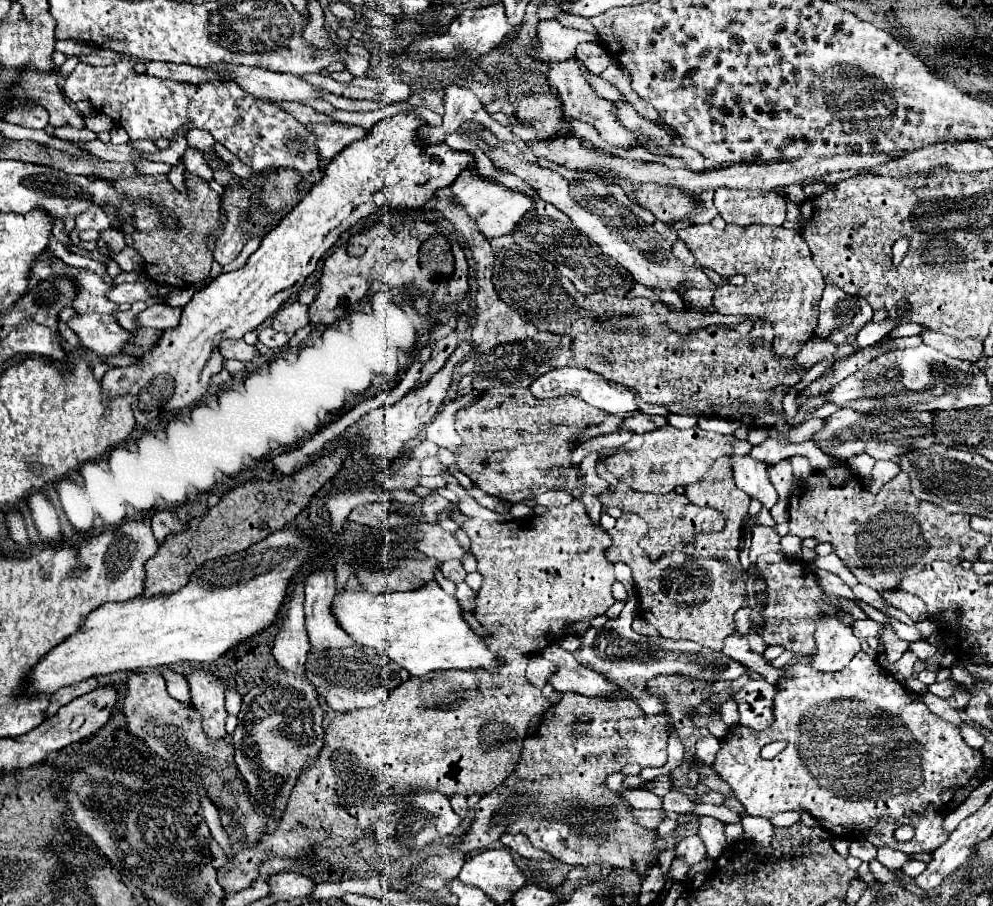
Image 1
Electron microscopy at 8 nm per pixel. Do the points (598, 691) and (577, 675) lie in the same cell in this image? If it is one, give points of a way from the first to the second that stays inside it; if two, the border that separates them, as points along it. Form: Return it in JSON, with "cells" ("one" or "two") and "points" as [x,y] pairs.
{"cells":"one","points":[[583,683]]}

